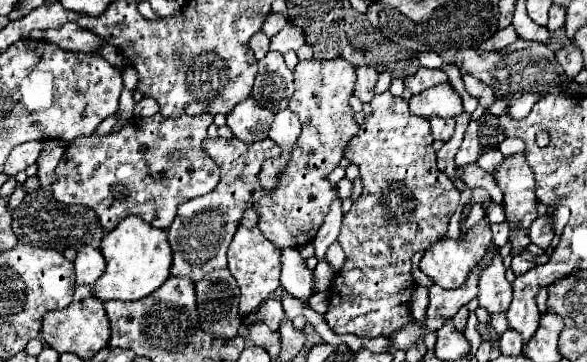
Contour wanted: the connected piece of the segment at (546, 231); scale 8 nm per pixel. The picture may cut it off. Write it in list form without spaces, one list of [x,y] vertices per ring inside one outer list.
[[[540,216],[532,226],[530,226],[530,240],[532,244],[540,246],[540,248],[548,248],[550,242],[554,238],[554,226],[552,226],[552,216]]]

